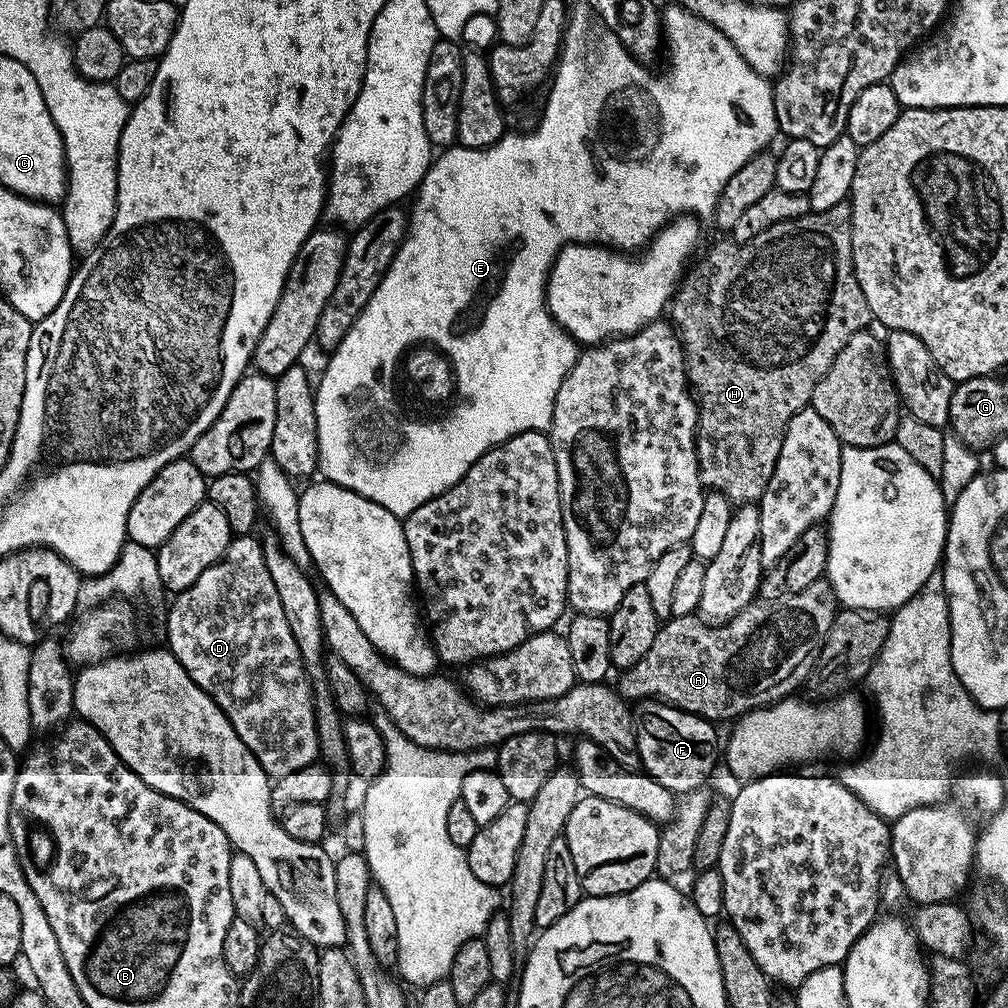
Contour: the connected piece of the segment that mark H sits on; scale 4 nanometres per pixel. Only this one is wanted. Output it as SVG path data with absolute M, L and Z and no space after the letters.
M799 216L786 222L778 222L758 238L750 238L745 244L737 244L731 238L724 238L721 244L716 244L704 257L700 264L687 269L682 283L670 301L670 320L678 329L680 343L683 344L687 356L688 382L696 397L698 415L696 417L696 457L700 463L700 483L705 489L720 492L733 505L756 504L764 496L766 486L774 474L774 466L778 462L778 454L782 450L782 438L788 429L788 423L812 402L814 386L830 370L831 364L838 354L848 348L844 336L867 329L872 320L872 311L866 302L866 294L862 294L862 286L858 286L858 278L852 261L852 222L844 218L841 224L816 224L812 228L808 216Z

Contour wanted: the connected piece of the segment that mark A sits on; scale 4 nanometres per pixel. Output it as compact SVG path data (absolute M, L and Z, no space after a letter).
M821 578L804 590L778 600L753 602L719 626L705 622L696 614L672 616L657 627L654 643L644 657L619 673L618 691L629 702L659 700L684 712L697 713L705 720L735 721L755 708L767 708L777 700L791 697L795 693L792 691L807 681L837 611L838 601L832 585Z

